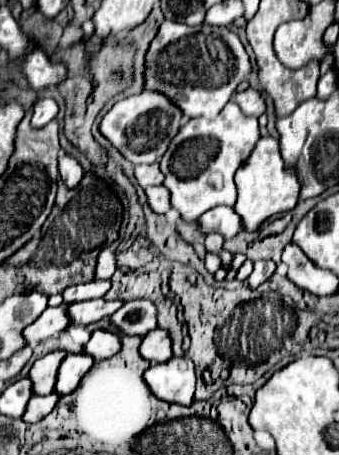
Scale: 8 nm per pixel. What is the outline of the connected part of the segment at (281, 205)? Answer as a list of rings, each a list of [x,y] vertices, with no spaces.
[[[260,137],[248,161],[244,161],[244,165],[236,171],[236,187],[238,187],[238,201],[234,205],[234,211],[240,215],[244,231],[256,231],[272,215],[294,209],[300,191],[294,173],[284,167],[278,141],[274,137]]]

